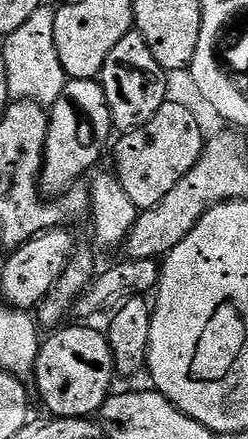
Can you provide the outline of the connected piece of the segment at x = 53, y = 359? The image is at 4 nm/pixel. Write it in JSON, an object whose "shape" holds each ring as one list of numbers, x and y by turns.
{"shape":[[65,325,53,330,52,335,40,344,40,356,36,362,34,387,40,390,40,399,49,407,51,414,57,419,83,419,99,412,100,406,113,394,112,375,117,374,116,362,112,356,112,346,103,330,95,331,92,325]]}

